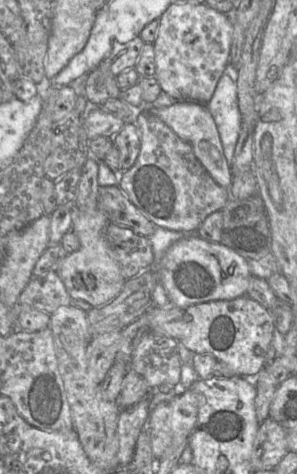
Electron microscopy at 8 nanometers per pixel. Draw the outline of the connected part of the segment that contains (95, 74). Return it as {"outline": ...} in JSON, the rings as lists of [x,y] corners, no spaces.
{"outline":[[[96,67],[86,76],[83,95],[91,106],[100,106],[109,99],[120,98],[121,92],[117,77],[109,71]]]}

